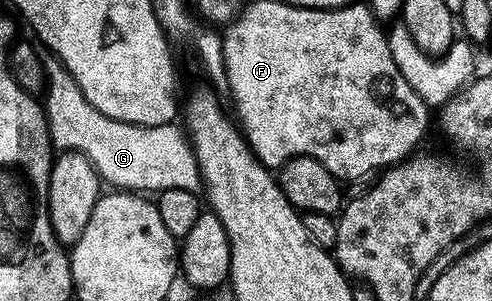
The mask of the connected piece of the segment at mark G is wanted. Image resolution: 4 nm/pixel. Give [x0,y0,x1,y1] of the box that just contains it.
[40,55,202,191]

